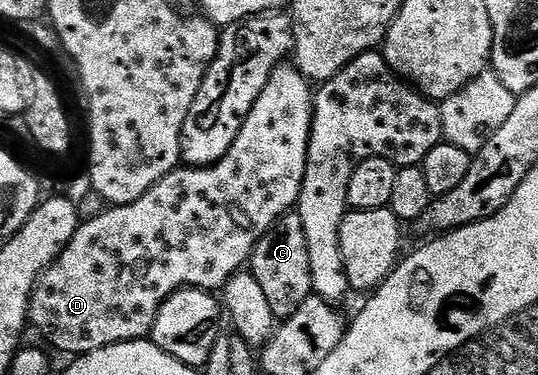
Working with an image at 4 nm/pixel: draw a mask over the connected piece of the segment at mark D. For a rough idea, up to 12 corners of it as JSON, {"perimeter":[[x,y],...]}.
{"perimeter":[[276,67],[232,148],[79,225],[30,298],[69,356],[221,291],[297,207],[311,83]]}

